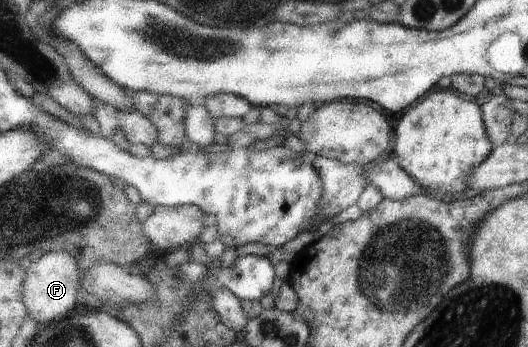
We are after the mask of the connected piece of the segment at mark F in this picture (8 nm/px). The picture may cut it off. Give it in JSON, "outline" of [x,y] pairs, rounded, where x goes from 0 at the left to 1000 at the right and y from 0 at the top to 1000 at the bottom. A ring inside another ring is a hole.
{"outline":[[[93,723],[76,749],[63,752],[49,778],[49,865],[51,902],[70,925],[72,939],[106,931],[119,922],[146,879],[150,850],[150,775],[142,746],[123,723]]]}

